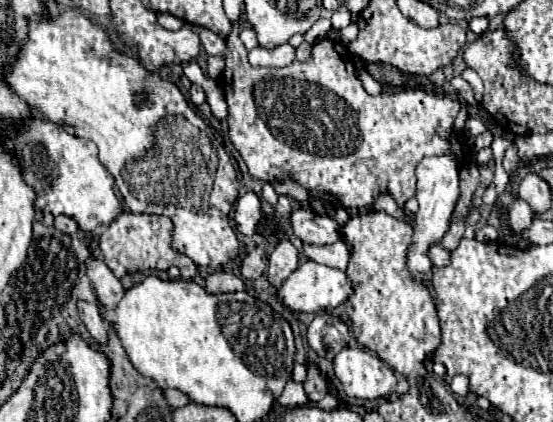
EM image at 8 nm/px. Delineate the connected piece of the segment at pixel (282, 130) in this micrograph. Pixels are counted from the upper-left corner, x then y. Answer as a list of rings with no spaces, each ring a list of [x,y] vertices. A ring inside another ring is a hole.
[[[243,23],[233,25],[233,33],[227,39],[229,53],[225,59],[223,93],[229,111],[229,139],[247,163],[251,179],[273,183],[275,179],[291,177],[309,191],[331,193],[347,209],[371,207],[379,193],[389,191],[403,207],[405,201],[415,195],[417,159],[423,159],[425,155],[443,155],[447,151],[451,151],[461,163],[467,159],[467,147],[453,131],[453,121],[461,109],[457,99],[429,95],[421,89],[403,89],[399,93],[381,93],[373,97],[363,89],[363,83],[355,75],[347,47],[331,39],[315,43],[307,63],[293,61],[281,69],[251,67],[247,61],[247,49],[239,39],[241,29]]]

